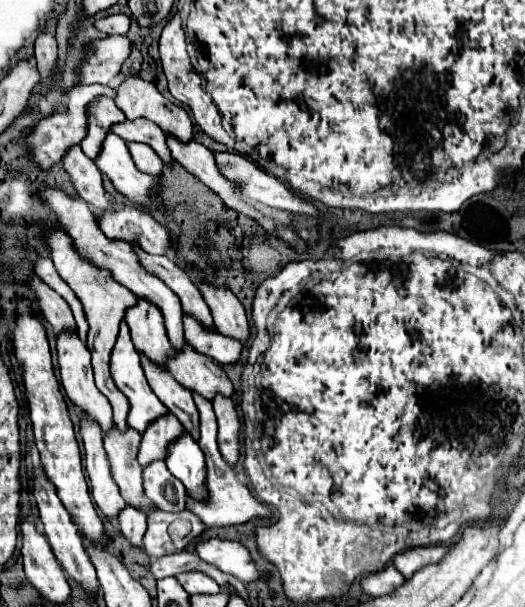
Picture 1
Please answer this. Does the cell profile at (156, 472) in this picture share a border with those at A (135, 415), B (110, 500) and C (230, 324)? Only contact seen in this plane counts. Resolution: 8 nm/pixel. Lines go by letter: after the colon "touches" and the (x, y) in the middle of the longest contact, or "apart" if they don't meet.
A: apart
B: apart
C: apart

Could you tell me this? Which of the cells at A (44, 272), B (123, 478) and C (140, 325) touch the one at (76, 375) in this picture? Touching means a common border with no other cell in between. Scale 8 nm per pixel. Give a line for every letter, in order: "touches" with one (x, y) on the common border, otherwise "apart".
A: touches (80, 338)
B: touches (109, 431)
C: apart

